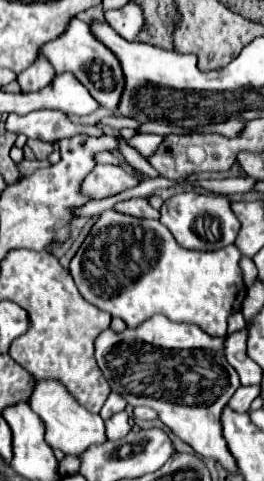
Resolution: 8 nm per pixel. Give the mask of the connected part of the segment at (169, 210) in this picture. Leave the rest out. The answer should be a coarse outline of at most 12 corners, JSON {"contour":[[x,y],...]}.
{"contour":[[180,193],[160,221],[184,249],[236,241],[240,221],[224,195]]}

